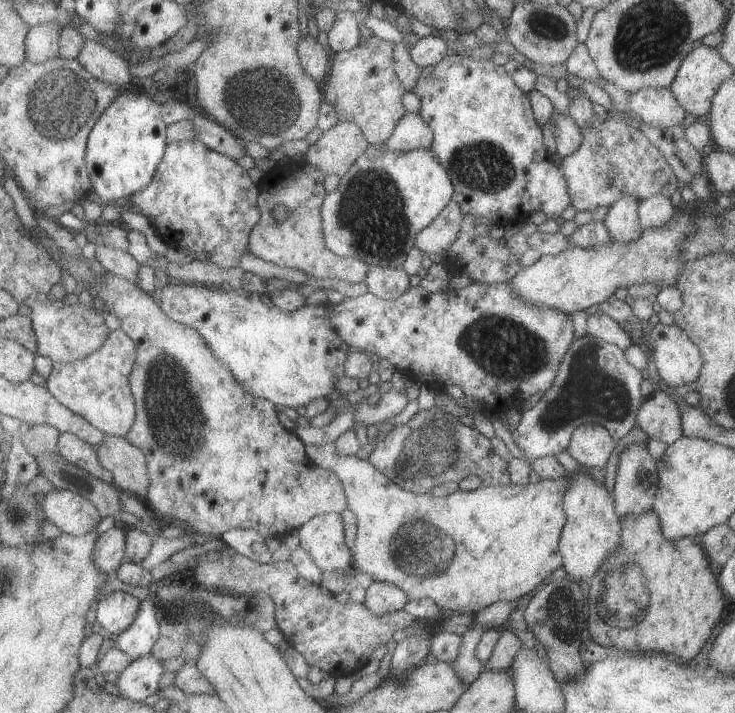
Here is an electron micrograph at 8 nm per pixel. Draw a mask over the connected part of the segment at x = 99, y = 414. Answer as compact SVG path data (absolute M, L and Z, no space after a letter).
M122 328L113 332L106 346L93 356L74 363L59 361L48 382L48 388L76 414L88 418L99 430L128 437L137 422L137 399L131 379L139 360L139 344Z

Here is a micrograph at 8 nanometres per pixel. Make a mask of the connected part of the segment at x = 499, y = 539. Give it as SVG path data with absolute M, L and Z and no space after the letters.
M337 442L309 447L307 453L316 465L332 470L344 482L350 509L356 512L359 520L354 563L375 581L396 584L411 600L432 598L445 612L476 615L496 602L519 601L563 566L559 541L567 520L563 500L570 488L570 475L556 481L542 479L526 486L513 483L481 486L471 492L458 491L444 498L402 488L369 459L340 454Z

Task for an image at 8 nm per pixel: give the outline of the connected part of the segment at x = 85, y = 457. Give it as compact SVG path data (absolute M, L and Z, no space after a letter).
M64 432L60 438L60 452L72 464L88 470L97 478L115 485L115 475L102 465L100 454L92 444L75 433Z

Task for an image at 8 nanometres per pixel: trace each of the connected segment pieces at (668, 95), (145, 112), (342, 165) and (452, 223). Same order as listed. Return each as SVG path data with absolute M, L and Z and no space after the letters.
M669 87L642 88L629 96L630 110L634 110L644 123L660 129L683 126L686 110Z
M136 92L123 93L118 96L117 102L106 110L101 121L94 128L89 139L88 165L93 179L95 192L100 194L109 204L121 205L128 201L134 194L138 194L152 184L157 178L158 168L165 161L169 149L169 126L164 120L164 105L156 102L146 94Z
M340 121L334 128L323 132L320 140L311 146L306 160L322 168L326 175L343 178L370 146L370 140L358 122Z
M453 199L444 213L431 225L426 228L419 236L417 248L427 255L438 254L444 259L446 252L450 250L452 242L458 238L462 226L463 213L458 207L458 203Z

